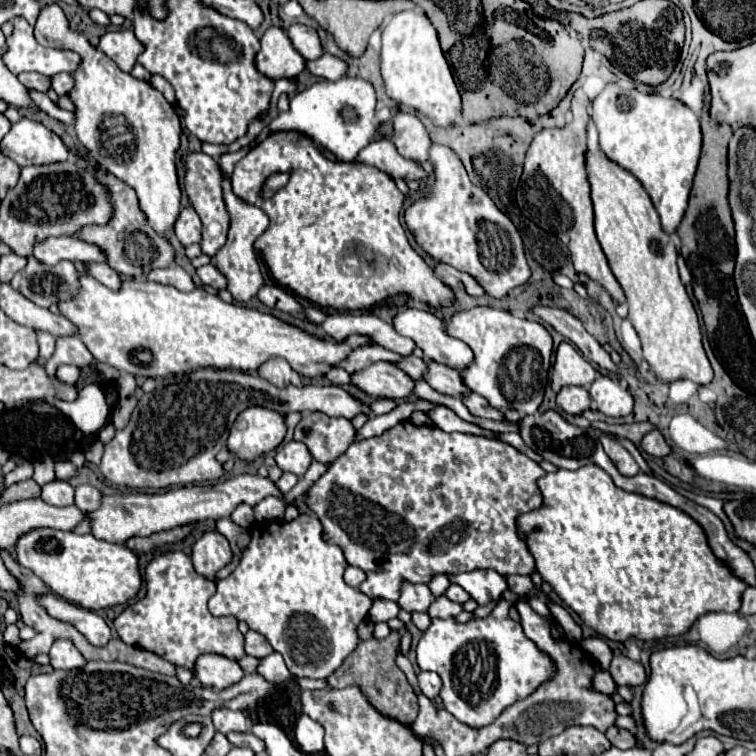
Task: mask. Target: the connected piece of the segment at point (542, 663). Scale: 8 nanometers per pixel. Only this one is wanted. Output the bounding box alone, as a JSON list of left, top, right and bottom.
[416,599,554,729]

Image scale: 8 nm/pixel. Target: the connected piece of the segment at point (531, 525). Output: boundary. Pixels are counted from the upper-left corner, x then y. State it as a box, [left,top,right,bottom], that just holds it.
[516,465,746,641]

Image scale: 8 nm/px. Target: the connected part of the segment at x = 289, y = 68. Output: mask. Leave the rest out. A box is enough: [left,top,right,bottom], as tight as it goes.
[254,27,304,79]

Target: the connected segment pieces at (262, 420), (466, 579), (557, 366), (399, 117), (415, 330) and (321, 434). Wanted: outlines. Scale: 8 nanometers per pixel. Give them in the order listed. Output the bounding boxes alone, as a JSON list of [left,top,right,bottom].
[[228,407,286,461],[448,569,508,605],[552,341,596,391],[392,113,432,161],[394,309,472,369],[294,413,356,465]]

